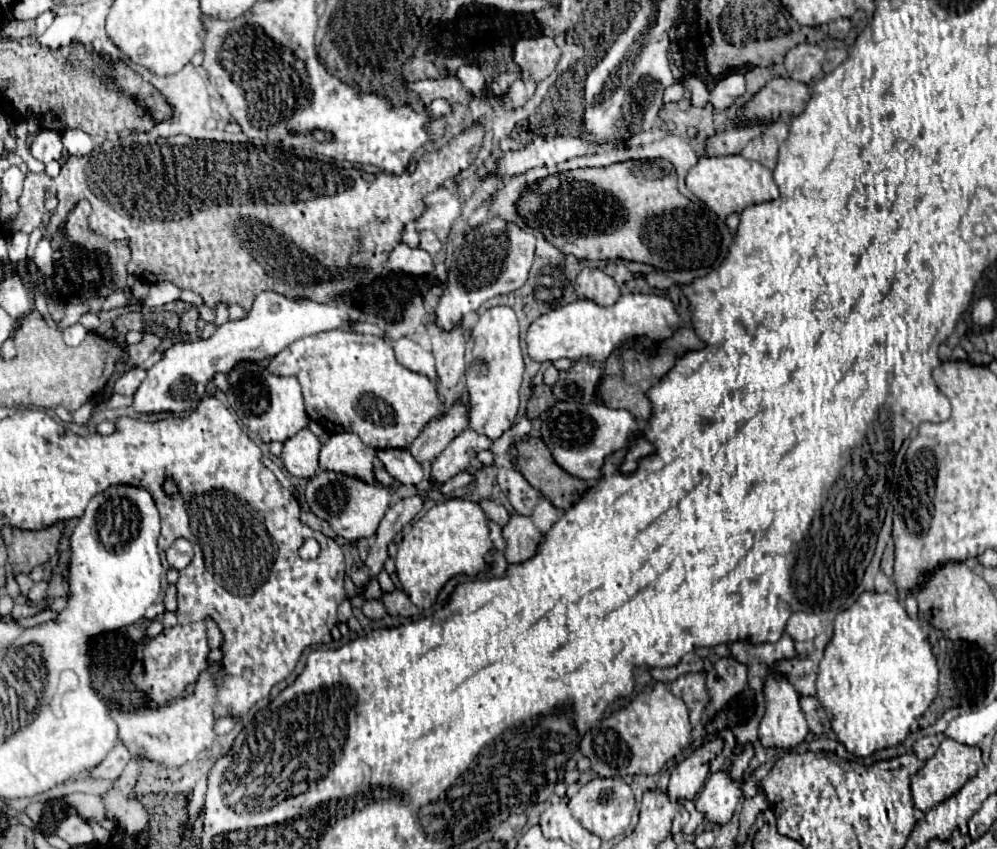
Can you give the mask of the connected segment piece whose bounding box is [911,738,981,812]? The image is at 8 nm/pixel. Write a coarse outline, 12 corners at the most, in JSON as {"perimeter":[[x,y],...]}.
{"perimeter":[[945,738],[911,778],[921,812],[977,774],[981,750]]}

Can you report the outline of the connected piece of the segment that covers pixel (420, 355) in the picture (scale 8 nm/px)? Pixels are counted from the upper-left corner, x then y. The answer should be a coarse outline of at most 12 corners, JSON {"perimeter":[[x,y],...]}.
{"perimeter":[[409,338],[393,342],[401,366],[437,382],[435,358]]}

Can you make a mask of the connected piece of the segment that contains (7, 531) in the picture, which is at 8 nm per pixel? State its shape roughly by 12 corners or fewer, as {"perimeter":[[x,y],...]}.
{"perimeter":[[65,524],[1,528],[13,572],[29,574],[57,552]]}

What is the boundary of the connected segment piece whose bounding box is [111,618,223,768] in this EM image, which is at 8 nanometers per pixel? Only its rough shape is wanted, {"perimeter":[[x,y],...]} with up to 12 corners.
{"perimeter":[[207,618],[195,692],[143,714],[111,712],[131,754],[177,768],[215,740],[223,638]]}

